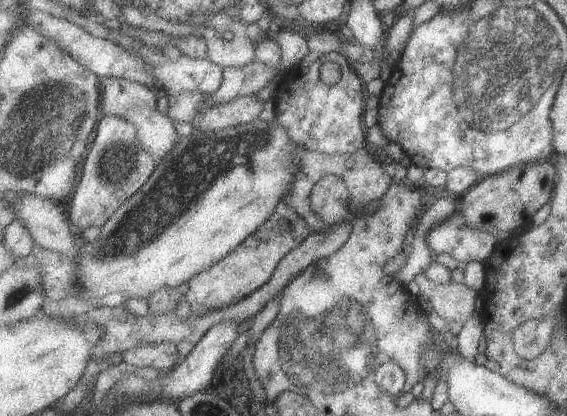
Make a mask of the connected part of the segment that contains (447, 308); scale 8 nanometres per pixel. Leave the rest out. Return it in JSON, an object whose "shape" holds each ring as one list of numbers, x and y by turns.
{"shape":[[424,273,417,274,413,280,418,283,419,292,430,301,433,310,444,320,460,320,465,323,476,314,478,294,474,292,474,288,470,290,464,283,434,284]]}

